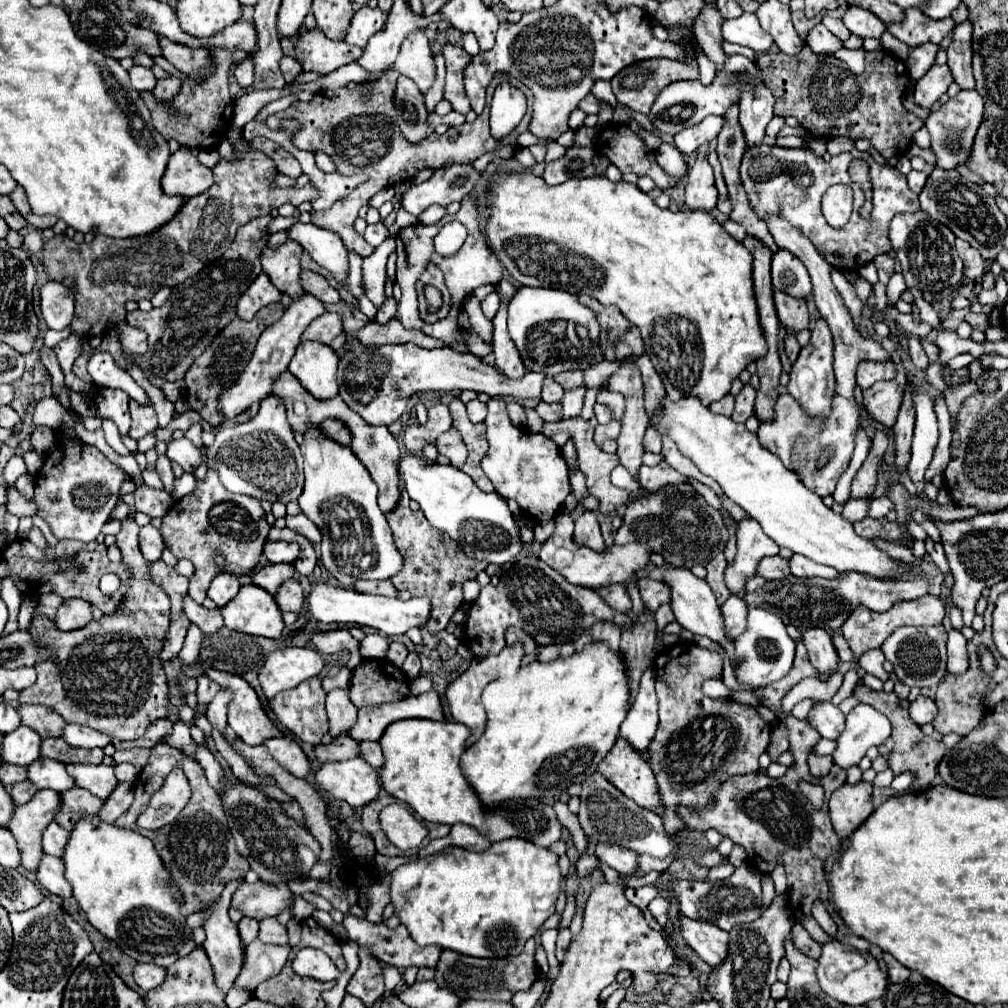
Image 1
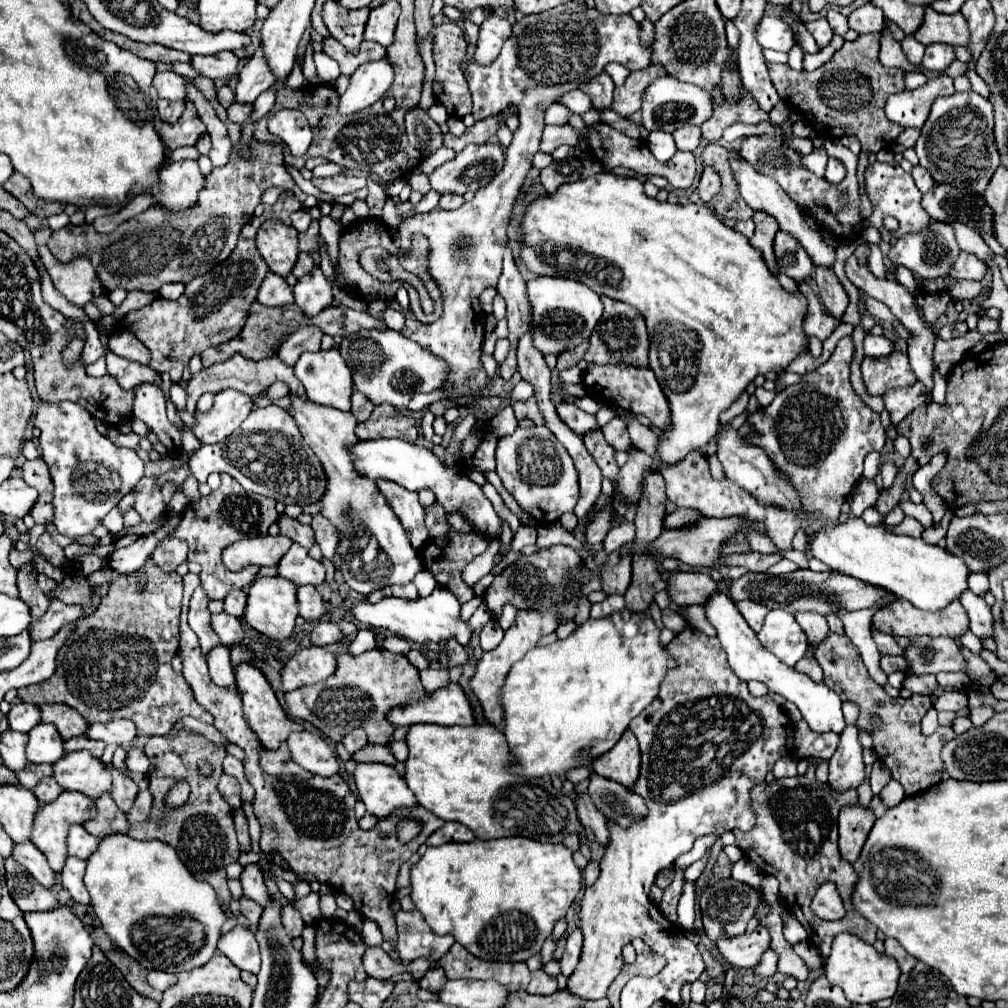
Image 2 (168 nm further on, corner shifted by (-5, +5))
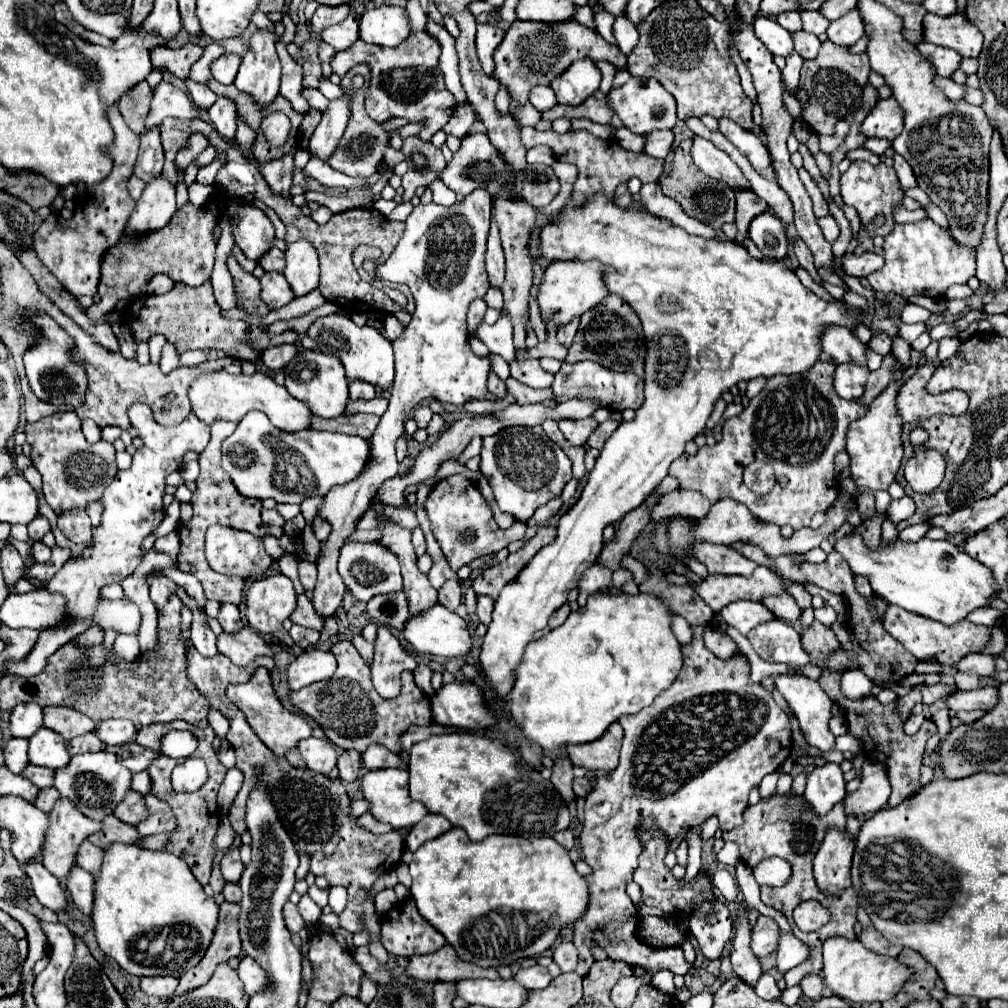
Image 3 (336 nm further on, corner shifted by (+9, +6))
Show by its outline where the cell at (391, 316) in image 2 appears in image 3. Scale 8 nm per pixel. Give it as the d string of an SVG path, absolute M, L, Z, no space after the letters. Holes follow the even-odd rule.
M392 314L384 320L384 336L386 336L388 340L396 340L396 336L400 336L402 328L404 328L404 326L402 326Z

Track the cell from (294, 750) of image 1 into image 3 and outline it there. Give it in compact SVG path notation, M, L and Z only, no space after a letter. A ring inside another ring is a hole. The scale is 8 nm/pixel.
M310 736L310 738L300 740L296 750L300 752L300 756L306 762L306 766L310 770L314 770L314 772L328 774L336 766L338 750L328 740L320 740L320 738Z

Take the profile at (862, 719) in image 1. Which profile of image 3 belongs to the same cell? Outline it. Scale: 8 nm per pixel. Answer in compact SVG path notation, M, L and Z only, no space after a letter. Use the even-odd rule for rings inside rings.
M826 762L824 766L818 766L808 774L804 798L818 814L826 814L836 802L844 800L844 796L846 780L838 764Z

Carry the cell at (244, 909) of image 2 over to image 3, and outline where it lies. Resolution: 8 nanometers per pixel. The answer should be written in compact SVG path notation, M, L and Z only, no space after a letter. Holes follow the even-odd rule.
M226 884L226 886L224 886L224 898L226 898L226 902L240 904L240 900L242 900L240 886L238 886L238 884Z

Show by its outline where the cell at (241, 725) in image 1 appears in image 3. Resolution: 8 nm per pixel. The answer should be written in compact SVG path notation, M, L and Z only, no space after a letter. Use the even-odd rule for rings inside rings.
M256 668L256 672L248 678L248 682L244 684L230 684L228 690L226 690L226 696L228 700L232 700L246 716L250 728L256 732L256 736L276 754L276 756L284 756L284 752L288 748L296 748L298 740L302 738L308 738L312 734L312 728L310 724L298 716L298 714L292 714L288 710L282 708L280 700L276 698L274 690L272 690L272 684L270 684L270 676L268 676L268 670L266 668Z

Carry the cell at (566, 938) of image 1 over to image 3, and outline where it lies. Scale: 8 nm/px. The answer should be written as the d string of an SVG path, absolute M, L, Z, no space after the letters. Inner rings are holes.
M560 942L554 948L554 962L560 966L562 972L574 972L576 964L578 964L578 956L576 956L576 948L572 942Z

